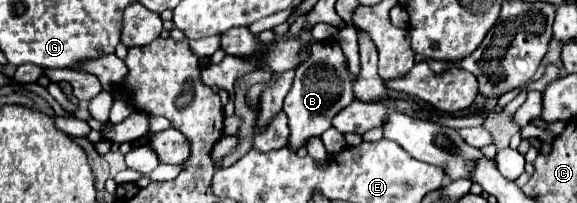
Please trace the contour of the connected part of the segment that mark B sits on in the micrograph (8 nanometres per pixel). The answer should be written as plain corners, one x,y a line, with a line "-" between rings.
335,41
327,43
315,43
311,49
309,59
299,65
293,87
285,97
283,111
289,117
289,151
303,149
309,139
321,137
329,127
331,119
345,109
353,101
353,79
349,75
349,69
345,67
345,55

